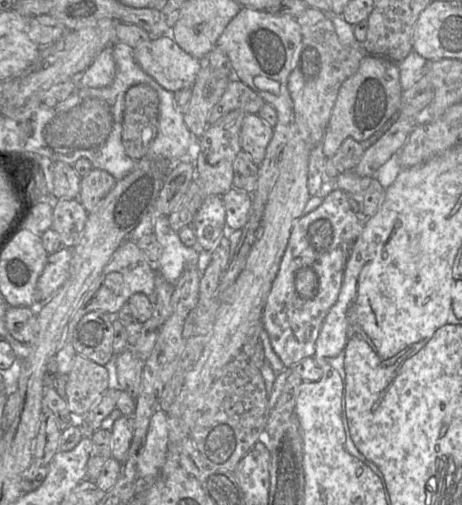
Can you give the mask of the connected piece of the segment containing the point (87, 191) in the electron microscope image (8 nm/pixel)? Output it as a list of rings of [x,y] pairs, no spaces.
[[[93,168],[81,179],[80,192],[77,198],[88,214],[94,210],[114,187],[116,179],[107,171]]]

